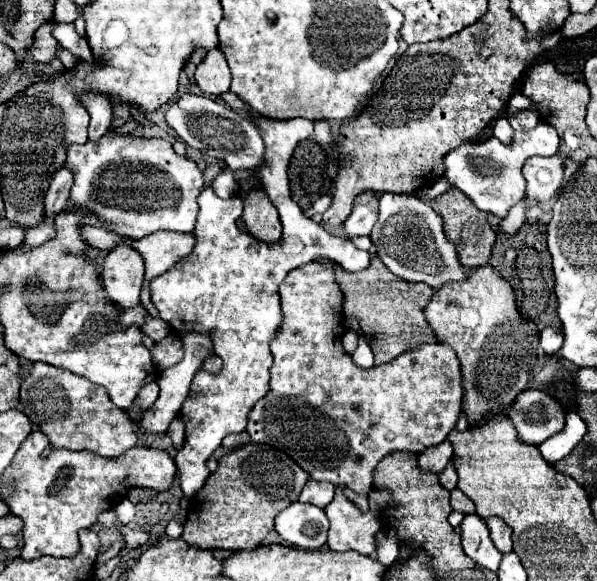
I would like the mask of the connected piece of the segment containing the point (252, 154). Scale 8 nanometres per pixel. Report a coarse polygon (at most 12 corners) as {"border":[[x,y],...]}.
{"border":[[180,95],[166,121],[188,147],[254,169],[264,141],[244,115]]}

